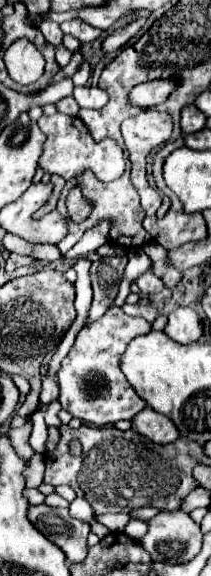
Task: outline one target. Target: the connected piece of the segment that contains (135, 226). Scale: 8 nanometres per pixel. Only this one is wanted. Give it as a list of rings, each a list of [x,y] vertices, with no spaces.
[[[129,162],[127,164],[125,174],[123,174],[119,180],[113,180],[113,182],[109,182],[109,184],[99,182],[99,180],[96,180],[96,176],[93,173],[87,173],[87,171],[78,175],[77,178],[69,180],[69,182],[65,184],[65,188],[63,188],[61,196],[59,196],[59,202],[57,202],[57,210],[61,212],[61,215],[64,218],[67,218],[65,196],[69,194],[69,190],[73,188],[73,185],[83,186],[83,190],[85,190],[85,194],[87,194],[87,198],[91,198],[91,200],[95,202],[95,208],[93,208],[91,216],[89,216],[85,222],[81,222],[81,224],[67,220],[67,236],[59,242],[59,250],[61,250],[61,254],[65,254],[67,250],[71,250],[71,248],[75,246],[75,242],[79,242],[79,238],[83,236],[83,232],[85,232],[87,228],[91,228],[91,226],[99,224],[99,222],[101,222],[101,220],[105,220],[105,218],[111,218],[111,220],[115,222],[115,224],[113,224],[113,228],[111,228],[111,240],[113,240],[113,244],[123,246],[123,248],[135,248],[135,246],[133,246],[133,238],[135,238],[137,234],[141,234],[141,232],[143,232],[141,222],[143,222],[143,218],[145,218],[145,212],[143,212],[143,208],[141,208],[141,204],[139,204],[139,194],[135,192],[135,188],[133,188],[133,184],[131,184],[130,172],[131,163]]]

